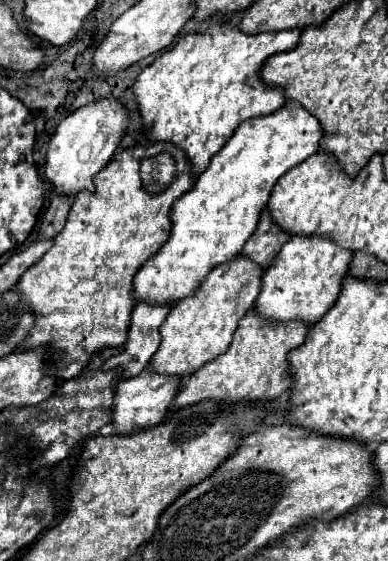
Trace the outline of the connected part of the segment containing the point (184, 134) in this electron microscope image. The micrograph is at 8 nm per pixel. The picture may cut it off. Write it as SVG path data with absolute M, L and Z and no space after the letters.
M220 23L212 25L206 33L194 33L182 37L170 51L156 57L156 61L138 75L132 87L134 101L138 105L138 113L146 129L146 139L154 143L158 141L174 143L178 149L186 153L192 165L192 173L194 177L198 177L208 167L210 159L226 145L234 129L244 119L270 115L284 105L282 89L266 87L260 79L260 69L270 55L294 49L298 39L300 39L300 29L246 35L236 27L228 27Z

